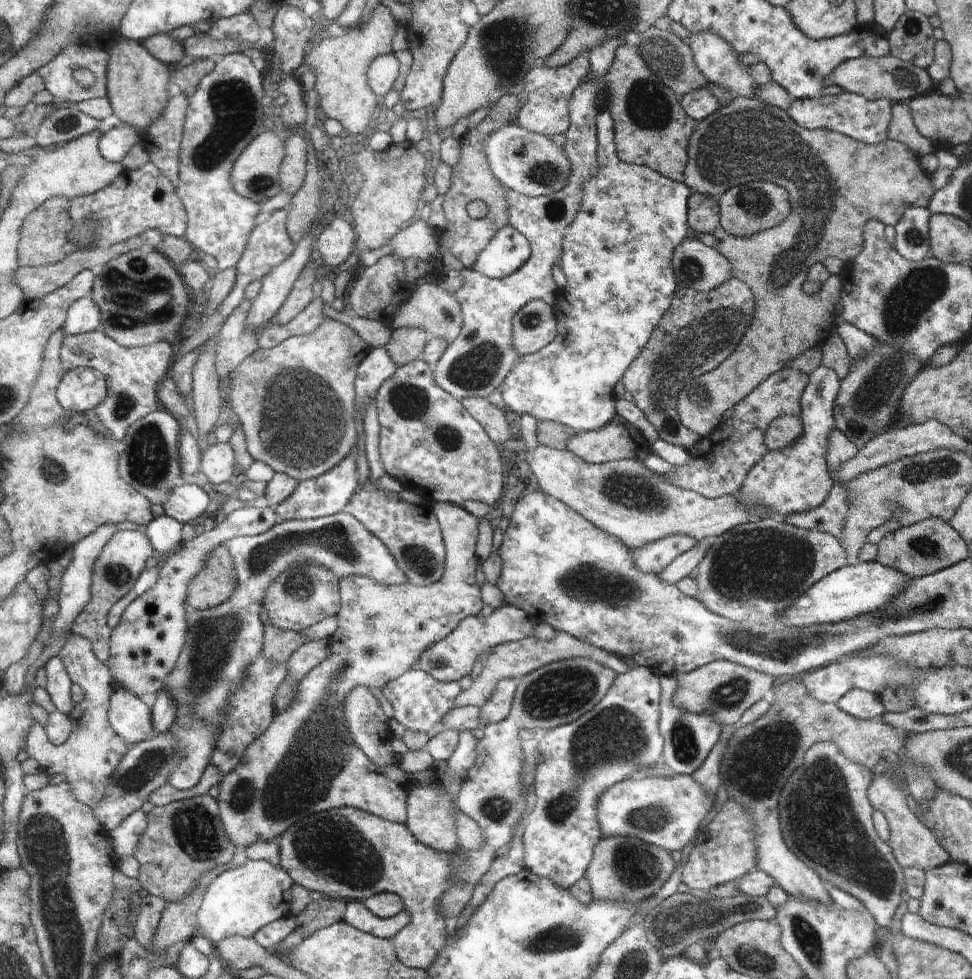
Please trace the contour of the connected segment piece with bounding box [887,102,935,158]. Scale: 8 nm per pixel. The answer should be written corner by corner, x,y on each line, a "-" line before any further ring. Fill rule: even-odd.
907,102
893,103
887,135
889,139
908,146
918,158
934,153
935,147
930,139
922,136
914,125

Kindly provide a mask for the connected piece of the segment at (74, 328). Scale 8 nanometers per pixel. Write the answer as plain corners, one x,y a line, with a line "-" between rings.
90,296
80,298
69,309
69,318
63,327
65,335
78,335
100,329
100,312

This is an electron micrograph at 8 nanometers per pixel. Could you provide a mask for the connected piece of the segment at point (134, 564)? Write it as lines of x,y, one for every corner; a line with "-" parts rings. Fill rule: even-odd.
143,528
138,531
120,530
106,542
106,546
102,548
96,562
92,564
91,598
83,607
82,612
76,616
76,620
72,622
70,632
89,640
90,646
93,646
93,651
96,652
97,658
101,662
106,662
110,658
112,631
107,624
108,612
116,602
119,602
132,590
146,566
146,560
152,554
154,554
154,550
152,550
149,536
145,534

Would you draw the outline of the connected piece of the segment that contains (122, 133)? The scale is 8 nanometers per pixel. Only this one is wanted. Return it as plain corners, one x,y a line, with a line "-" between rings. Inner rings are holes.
120,122
120,126
112,126
99,138
99,152
106,162
118,164
140,140
138,130
126,122

